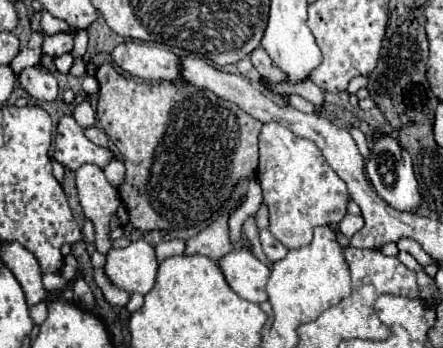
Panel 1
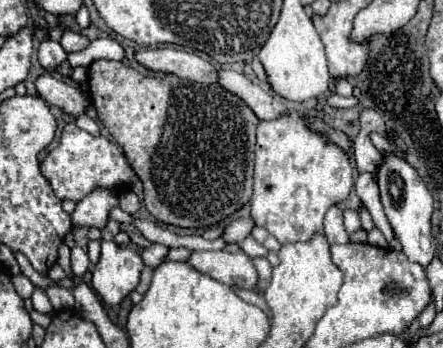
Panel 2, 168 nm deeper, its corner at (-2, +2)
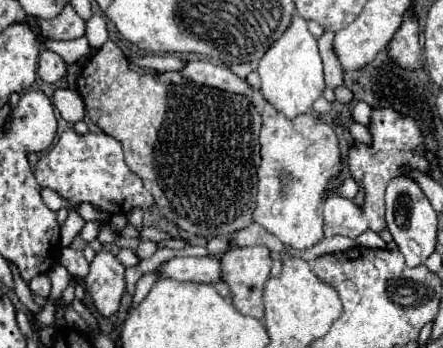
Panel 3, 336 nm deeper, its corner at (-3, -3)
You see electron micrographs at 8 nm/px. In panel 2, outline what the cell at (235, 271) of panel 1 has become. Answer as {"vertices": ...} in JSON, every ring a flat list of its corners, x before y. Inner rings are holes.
{"vertices":[[192,252,190,258,186,260,194,270,222,282,228,286,240,286,246,290,254,290,256,282,258,282,258,274,256,268,252,264,252,260,242,252]]}

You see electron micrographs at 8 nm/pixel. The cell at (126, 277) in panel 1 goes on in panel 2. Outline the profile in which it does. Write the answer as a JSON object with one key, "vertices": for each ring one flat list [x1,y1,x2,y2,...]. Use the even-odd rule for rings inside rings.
{"vertices":[[102,242,102,254,98,260,98,296,106,306,120,304,140,282,140,272,144,268,144,262,140,254,132,248,122,248,116,242]]}

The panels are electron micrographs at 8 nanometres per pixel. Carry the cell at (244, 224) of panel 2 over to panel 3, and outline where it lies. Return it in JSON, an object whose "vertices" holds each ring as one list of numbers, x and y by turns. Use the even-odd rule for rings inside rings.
{"vertices":[[213,237,207,243,207,249,209,249,209,255,215,255,219,251,227,251,229,249,229,239,227,237]]}

